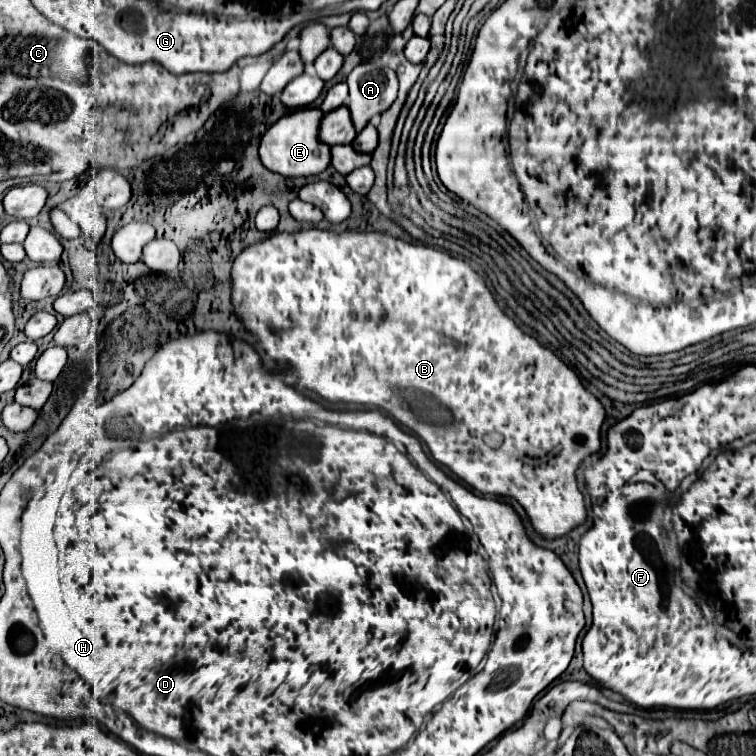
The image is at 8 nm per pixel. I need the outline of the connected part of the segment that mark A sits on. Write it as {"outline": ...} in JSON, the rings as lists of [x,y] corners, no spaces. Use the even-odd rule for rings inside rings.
{"outline":[[[359,64],[347,78],[349,86],[349,110],[357,132],[367,122],[385,112],[397,98],[397,76],[391,68],[379,68],[375,64]]]}

